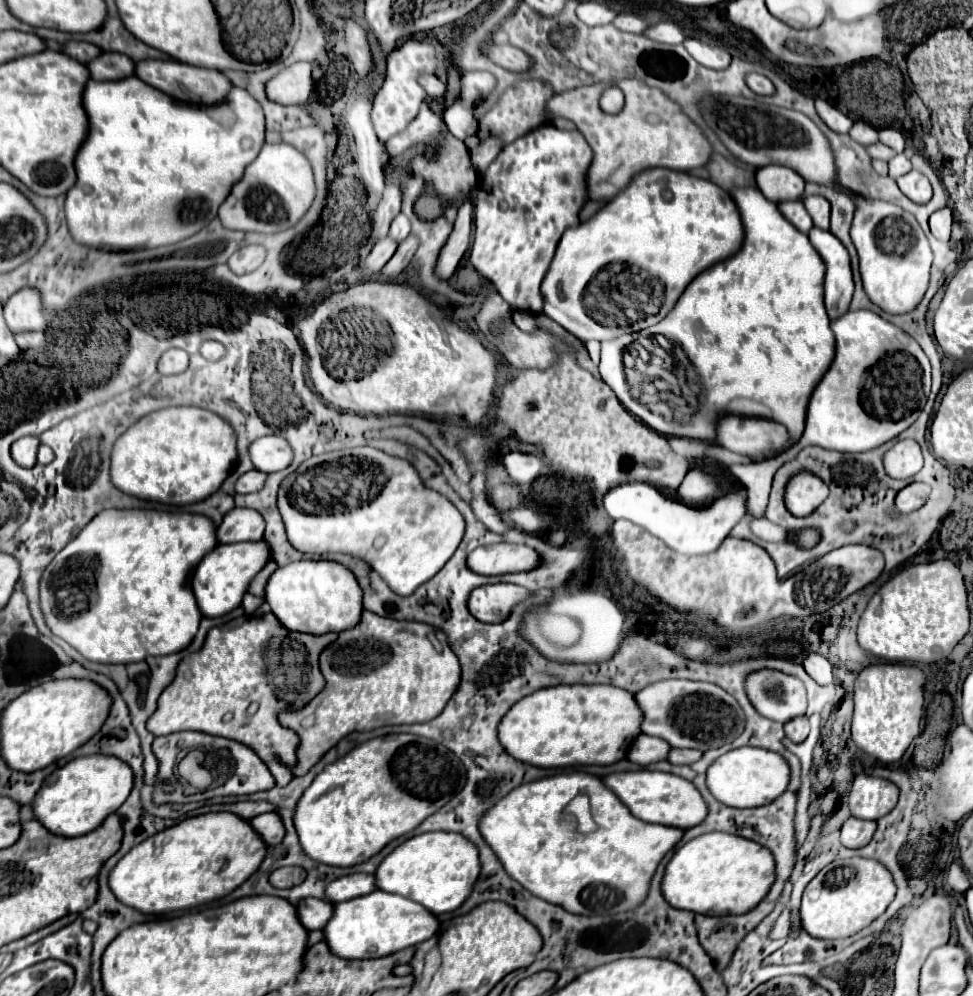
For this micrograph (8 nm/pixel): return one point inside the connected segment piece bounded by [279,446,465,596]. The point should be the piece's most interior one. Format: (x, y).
(406, 534)

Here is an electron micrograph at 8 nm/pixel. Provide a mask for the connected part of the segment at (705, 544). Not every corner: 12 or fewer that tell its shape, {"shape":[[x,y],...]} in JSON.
{"shape":[[649,482],[603,496],[613,520],[631,520],[687,556],[713,552],[747,514],[727,492],[691,508]]}

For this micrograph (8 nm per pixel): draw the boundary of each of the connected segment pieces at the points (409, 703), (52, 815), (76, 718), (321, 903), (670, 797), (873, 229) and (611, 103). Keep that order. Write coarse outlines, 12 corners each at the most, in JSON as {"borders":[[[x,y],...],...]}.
{"borders":[[[365,610],[323,650],[295,776],[351,732],[433,720],[461,682],[447,636]],[[113,756],[55,770],[33,812],[53,834],[83,836],[131,794]],[[51,680],[1,718],[1,754],[41,770],[91,740],[111,698]],[[305,898],[297,906],[307,930],[323,930],[333,916],[327,900]],[[617,772],[603,782],[643,822],[693,828],[705,800],[667,772]],[[853,194],[851,240],[865,294],[915,310],[933,260],[897,204]],[[611,86],[601,96],[601,110],[617,114],[623,108],[623,94]]]}

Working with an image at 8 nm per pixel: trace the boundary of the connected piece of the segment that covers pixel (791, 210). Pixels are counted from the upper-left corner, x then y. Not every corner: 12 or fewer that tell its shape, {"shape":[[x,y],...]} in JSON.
{"shape":[[787,200],[779,204],[779,212],[799,232],[813,228],[811,216],[803,202]]}

